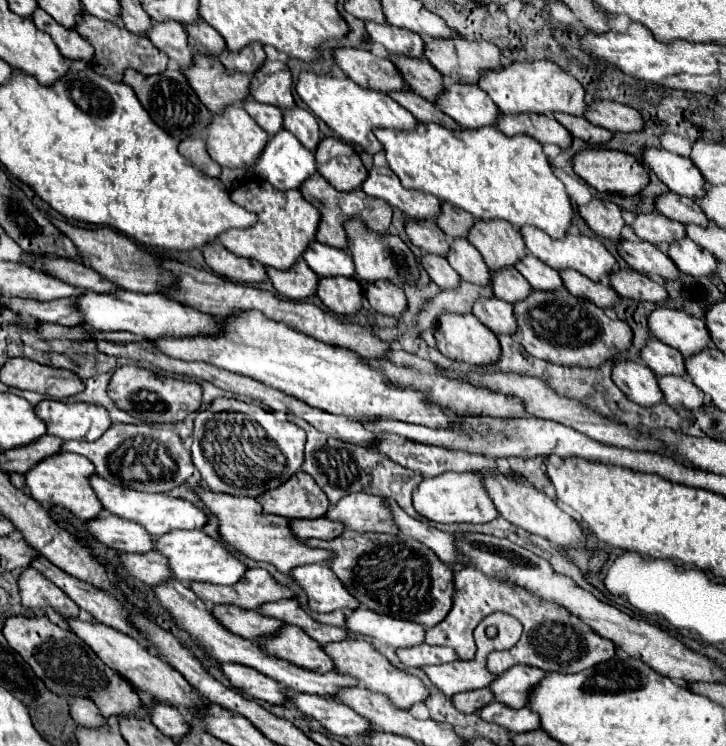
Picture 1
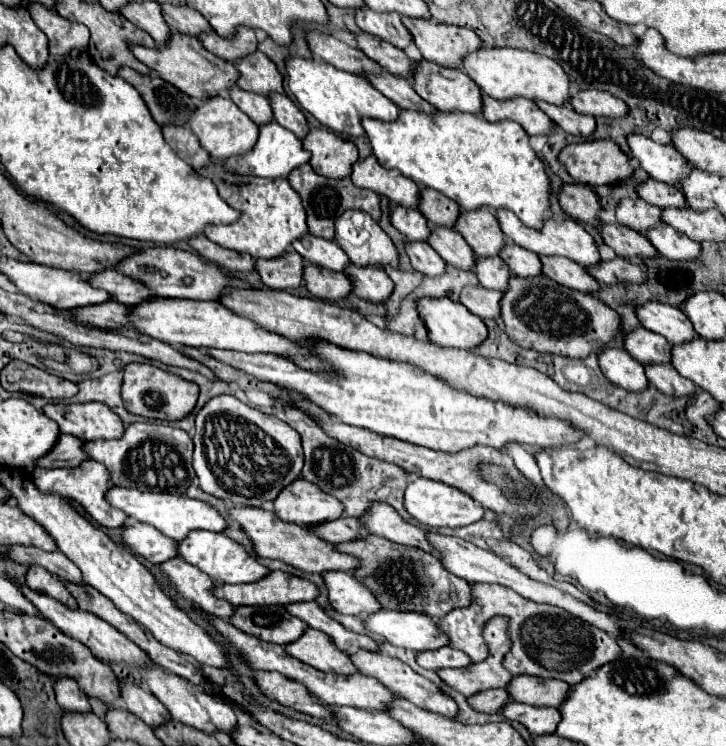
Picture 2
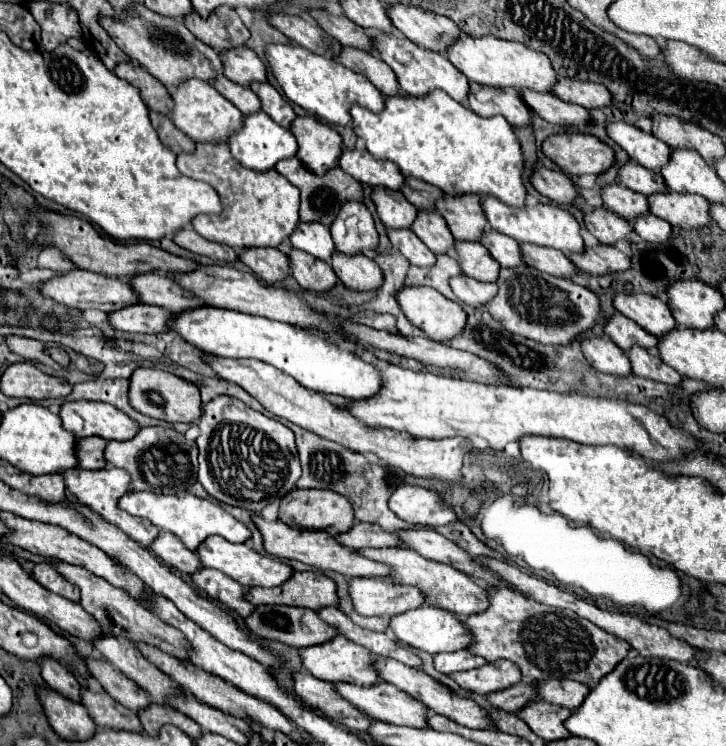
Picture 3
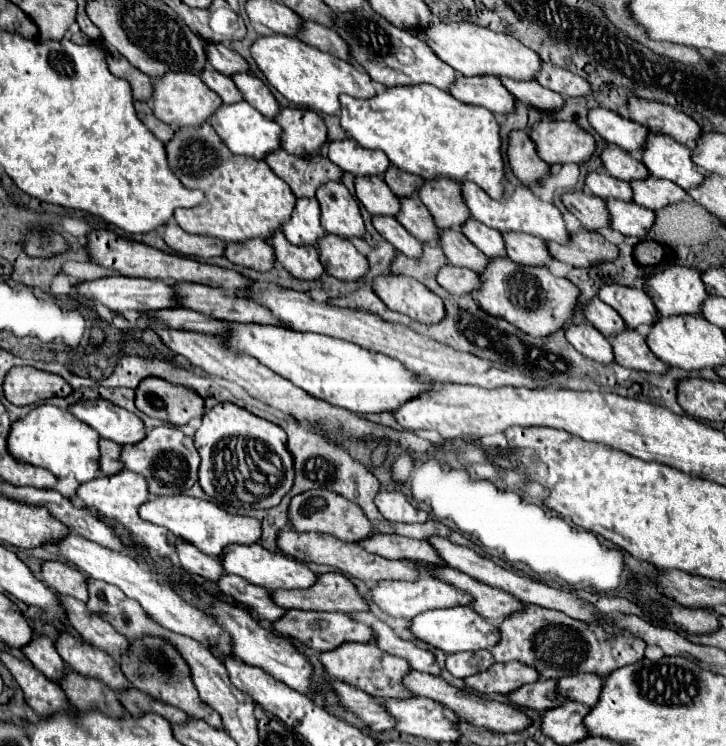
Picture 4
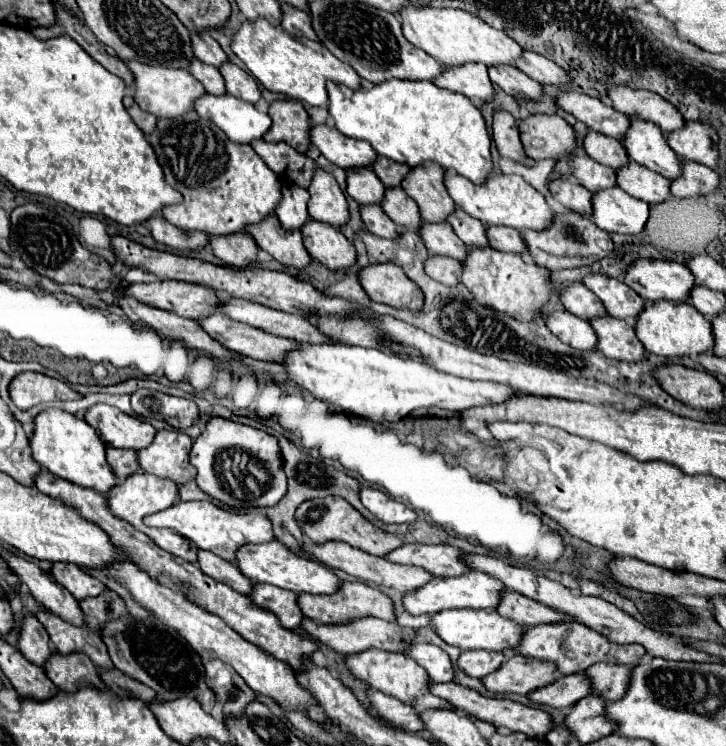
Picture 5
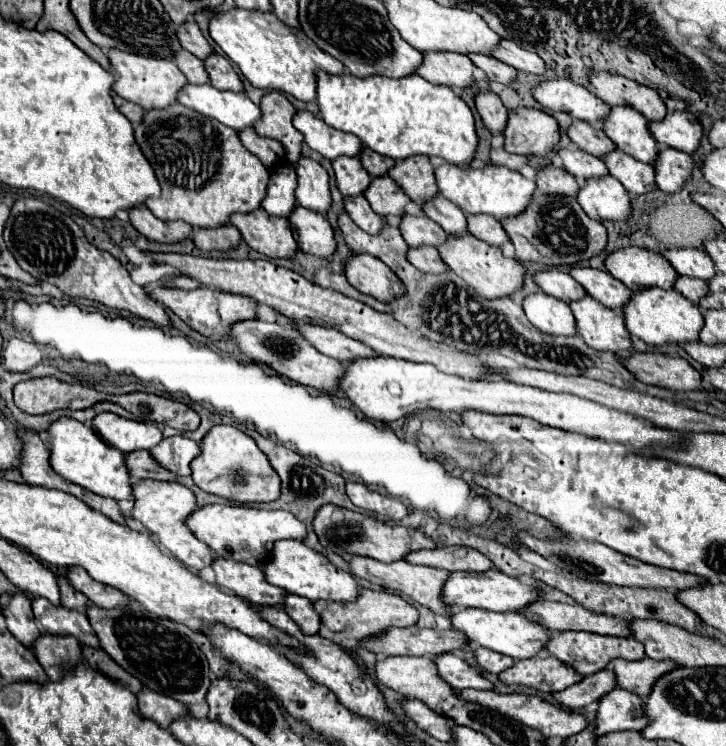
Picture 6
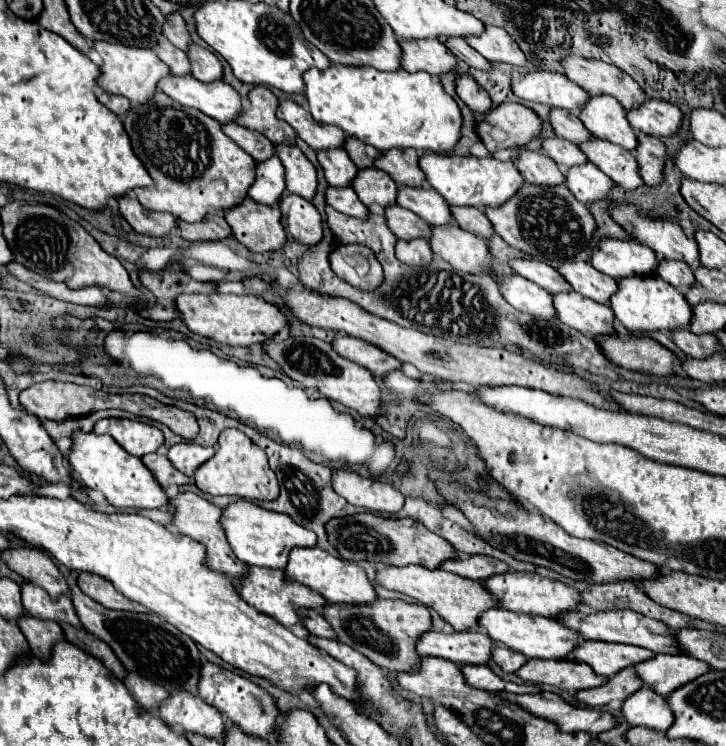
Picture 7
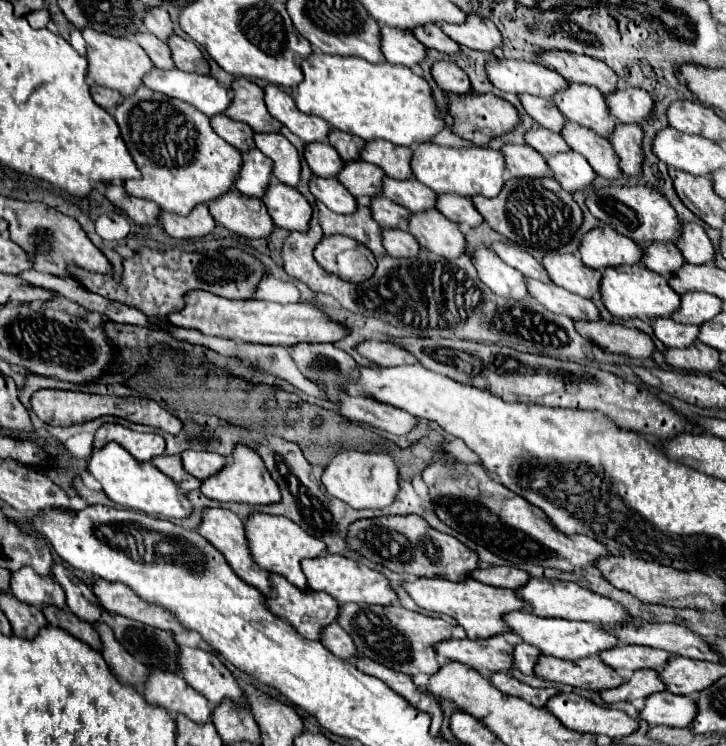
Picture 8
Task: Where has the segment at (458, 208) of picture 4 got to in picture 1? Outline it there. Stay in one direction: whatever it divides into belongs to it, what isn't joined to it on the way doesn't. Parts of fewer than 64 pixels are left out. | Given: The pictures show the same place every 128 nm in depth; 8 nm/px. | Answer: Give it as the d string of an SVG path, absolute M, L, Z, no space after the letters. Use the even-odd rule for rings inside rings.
M478 220L468 232L468 242L478 248L490 270L514 266L526 256L526 246L518 230L504 220Z

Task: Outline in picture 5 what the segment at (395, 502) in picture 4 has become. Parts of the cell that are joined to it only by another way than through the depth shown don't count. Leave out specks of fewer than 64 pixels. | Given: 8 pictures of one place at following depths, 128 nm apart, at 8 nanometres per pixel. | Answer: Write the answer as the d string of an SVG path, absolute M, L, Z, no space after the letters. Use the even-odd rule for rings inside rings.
M360 488L360 500L362 504L382 522L386 524L412 524L416 520L416 512L412 508L406 508L404 504L388 498L384 492L378 488Z

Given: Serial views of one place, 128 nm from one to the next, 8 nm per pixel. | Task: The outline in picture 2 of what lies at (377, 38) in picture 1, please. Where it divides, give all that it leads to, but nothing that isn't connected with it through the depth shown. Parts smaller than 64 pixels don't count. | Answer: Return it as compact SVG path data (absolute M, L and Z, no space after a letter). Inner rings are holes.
M364 6L364 8L354 10L354 18L360 30L382 38L394 44L396 48L404 50L412 42L410 32L404 28L402 18L396 16L396 12L376 12Z

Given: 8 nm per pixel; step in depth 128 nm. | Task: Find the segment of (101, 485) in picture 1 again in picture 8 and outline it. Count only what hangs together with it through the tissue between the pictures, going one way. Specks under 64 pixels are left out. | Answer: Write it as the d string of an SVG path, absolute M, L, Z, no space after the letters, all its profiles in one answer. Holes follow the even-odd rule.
M252 514L248 520L244 520L246 526L246 536L250 542L250 550L252 550L252 558L258 562L260 568L272 572L272 574L280 574L284 576L288 582L292 582L296 588L300 588L302 592L308 592L310 586L306 582L306 576L300 568L300 562L304 558L318 558L326 552L326 544L316 540L314 536L306 534L298 524L294 524L288 518L282 516L270 516L270 514Z

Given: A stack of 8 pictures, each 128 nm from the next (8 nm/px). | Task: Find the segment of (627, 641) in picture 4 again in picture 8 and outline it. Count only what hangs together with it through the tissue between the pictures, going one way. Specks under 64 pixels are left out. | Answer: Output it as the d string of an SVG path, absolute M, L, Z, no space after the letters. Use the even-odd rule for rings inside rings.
M622 644L612 650L606 650L600 654L602 662L612 666L618 672L626 670L642 670L642 668L652 668L658 670L664 668L664 664L672 658L670 652L648 648L648 646L632 646L632 644Z

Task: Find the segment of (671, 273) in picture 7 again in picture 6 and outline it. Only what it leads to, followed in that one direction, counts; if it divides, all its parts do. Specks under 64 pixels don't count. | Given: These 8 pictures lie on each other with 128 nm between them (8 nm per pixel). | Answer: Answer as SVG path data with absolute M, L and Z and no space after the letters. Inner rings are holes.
M678 276L674 288L676 288L682 296L686 296L690 302L694 302L694 304L698 304L698 300L700 300L702 296L706 296L706 292L708 292L706 282L704 282L704 280L696 280L696 278L692 278L692 276Z

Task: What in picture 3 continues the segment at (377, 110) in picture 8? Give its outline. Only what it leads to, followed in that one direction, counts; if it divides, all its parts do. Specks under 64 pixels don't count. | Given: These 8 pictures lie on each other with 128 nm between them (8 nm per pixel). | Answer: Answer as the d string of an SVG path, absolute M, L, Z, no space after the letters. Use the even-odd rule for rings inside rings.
M430 92L428 96L386 96L384 98L384 108L382 112L370 112L368 108L364 106L358 106L354 104L350 108L350 116L352 116L352 130L356 132L358 138L362 138L366 142L366 150L376 156L376 158L382 158L382 160L392 160L398 164L400 172L404 176L414 176L418 180L424 180L432 186L438 186L442 192L446 194L480 194L480 196L496 196L498 200L502 200L504 204L508 206L514 206L514 208L522 208L524 206L524 196L526 196L526 190L524 190L524 184L520 180L520 174L522 174L522 150L520 150L520 144L516 140L516 134L512 130L512 126L506 122L504 116L490 116L490 118L482 118L478 114L474 114L468 106L462 106L460 102L452 100L448 94L444 92Z

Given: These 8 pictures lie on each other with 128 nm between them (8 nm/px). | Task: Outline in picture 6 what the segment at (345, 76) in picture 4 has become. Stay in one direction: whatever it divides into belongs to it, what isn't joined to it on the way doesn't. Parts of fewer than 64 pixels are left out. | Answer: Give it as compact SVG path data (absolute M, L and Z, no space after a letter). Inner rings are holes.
M232 8L212 16L208 26L210 38L224 50L224 54L240 68L242 76L256 88L286 92L298 100L310 102L316 98L314 70L324 68L330 74L342 74L342 64L320 50L302 30L288 28L274 12L256 12Z

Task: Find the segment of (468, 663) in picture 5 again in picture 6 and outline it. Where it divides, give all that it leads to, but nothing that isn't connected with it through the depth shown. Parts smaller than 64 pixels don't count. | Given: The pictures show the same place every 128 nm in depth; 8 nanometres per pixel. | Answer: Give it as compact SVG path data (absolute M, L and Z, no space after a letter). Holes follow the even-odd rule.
M478 648L476 660L490 674L500 674L500 672L504 672L506 668L510 668L514 664L514 658L508 658L500 652L492 652L488 648Z

